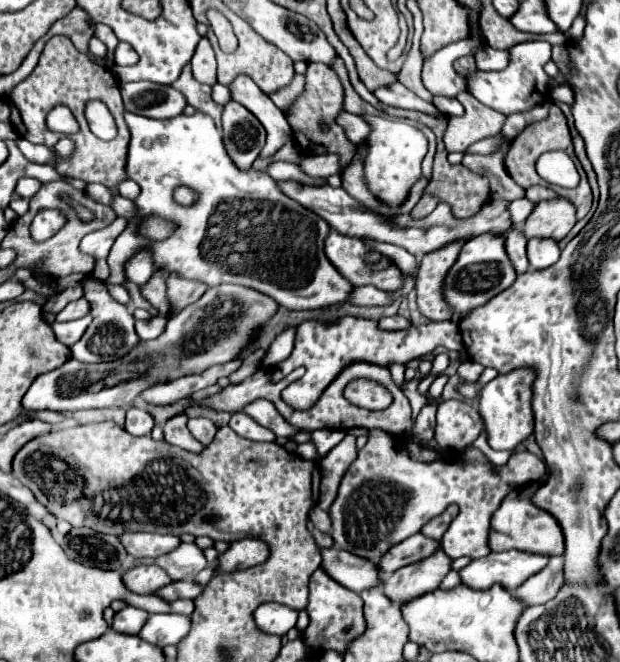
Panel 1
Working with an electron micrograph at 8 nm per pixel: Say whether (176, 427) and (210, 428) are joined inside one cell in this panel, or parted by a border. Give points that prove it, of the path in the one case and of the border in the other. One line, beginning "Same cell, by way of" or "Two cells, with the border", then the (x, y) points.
Two cells, with the border (189, 418), (189, 421), (187, 422), (188, 429), (192, 432), (192, 435), (198, 441), (200, 441), (202, 445), (205, 446)

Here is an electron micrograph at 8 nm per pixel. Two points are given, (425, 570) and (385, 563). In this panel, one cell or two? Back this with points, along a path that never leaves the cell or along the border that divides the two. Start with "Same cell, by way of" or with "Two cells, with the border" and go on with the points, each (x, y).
Two cells, with the border (386, 576), (405, 566), (419, 563), (425, 558), (431, 557), (441, 548)

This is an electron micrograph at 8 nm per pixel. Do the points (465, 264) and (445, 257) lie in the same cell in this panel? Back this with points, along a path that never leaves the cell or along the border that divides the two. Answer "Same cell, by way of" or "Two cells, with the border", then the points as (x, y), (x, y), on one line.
Two cells, with the border (452, 320), (453, 307), (445, 300), (443, 288), (448, 271), (456, 262), (456, 259), (458, 259), (458, 255), (462, 247), (467, 243), (467, 240)

